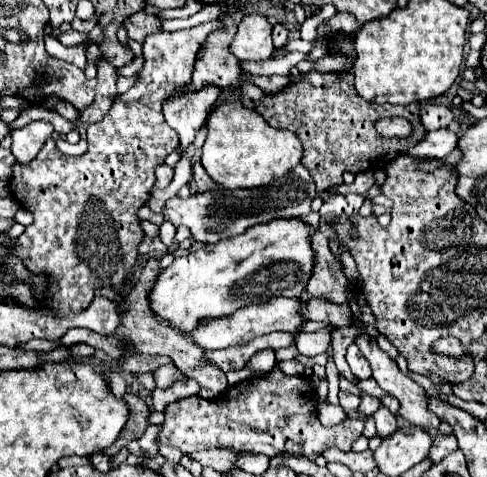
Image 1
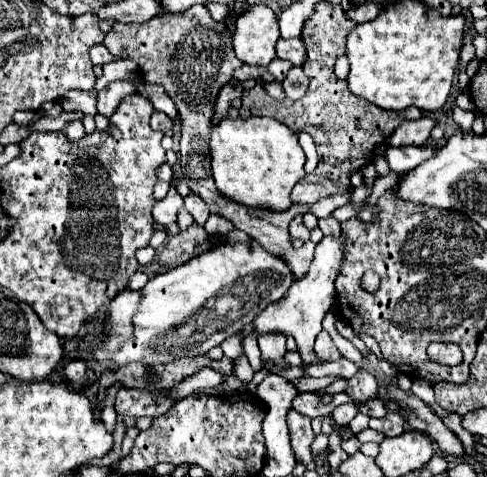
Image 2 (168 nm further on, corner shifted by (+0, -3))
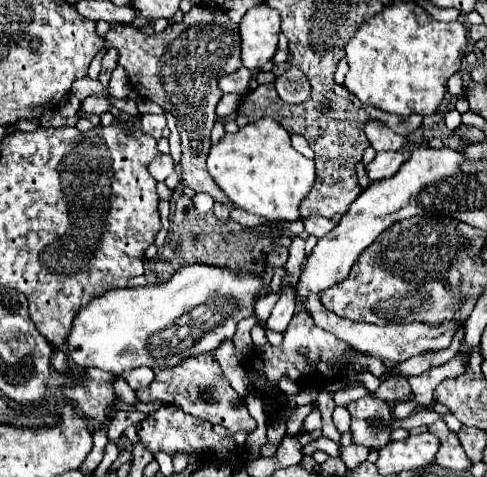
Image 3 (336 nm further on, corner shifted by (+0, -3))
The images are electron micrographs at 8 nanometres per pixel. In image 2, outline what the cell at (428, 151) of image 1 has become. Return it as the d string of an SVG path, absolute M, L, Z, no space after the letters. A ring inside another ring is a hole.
M391 147L391 149L387 149L385 159L393 173L403 175L403 173L415 169L419 163L427 161L433 153L435 153L435 149L431 149L431 147Z

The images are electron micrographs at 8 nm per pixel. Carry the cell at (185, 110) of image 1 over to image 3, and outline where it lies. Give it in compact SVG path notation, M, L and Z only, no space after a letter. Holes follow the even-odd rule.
M163 113L161 115L141 115L141 129L155 139L161 139L161 133L165 127L167 127L167 123L165 123Z

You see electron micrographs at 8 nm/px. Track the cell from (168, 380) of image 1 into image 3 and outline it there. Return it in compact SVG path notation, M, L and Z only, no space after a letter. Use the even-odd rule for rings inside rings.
M117 411L113 417L111 417L111 423L109 423L109 439L113 439L115 443L119 441L119 437L123 435L123 431L129 427L129 425L139 425L141 421L147 419L147 413L139 413L139 411Z

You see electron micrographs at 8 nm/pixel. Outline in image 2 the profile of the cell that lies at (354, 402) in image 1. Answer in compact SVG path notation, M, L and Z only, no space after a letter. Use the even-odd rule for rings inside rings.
M345 403L345 405L339 405L335 411L333 411L333 419L337 425L349 425L349 421L357 415L357 407L353 403Z

